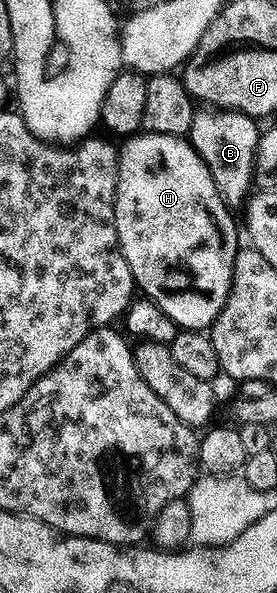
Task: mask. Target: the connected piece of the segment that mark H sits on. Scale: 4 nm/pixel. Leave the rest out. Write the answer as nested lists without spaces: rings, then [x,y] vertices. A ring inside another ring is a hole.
[[[141,131],[129,136],[123,142],[122,149],[132,149],[132,153],[120,153],[124,185],[116,185],[116,234],[125,254],[133,258],[149,257],[149,261],[140,265],[141,273],[139,269],[134,281],[135,288],[139,292],[141,289],[155,308],[165,313],[181,330],[207,330],[222,311],[232,290],[238,242],[236,225],[228,214],[231,213],[229,206],[221,199],[206,163],[184,137]],[[164,253],[168,253],[168,261],[160,265]]]

